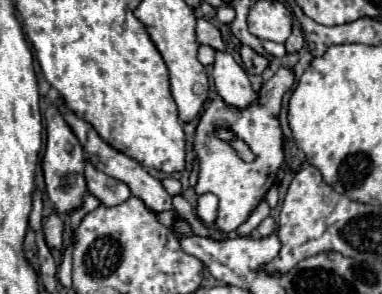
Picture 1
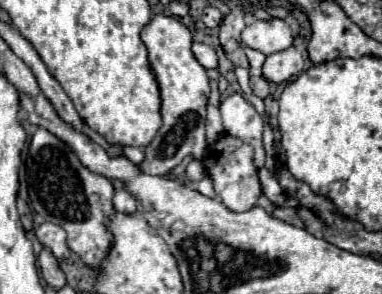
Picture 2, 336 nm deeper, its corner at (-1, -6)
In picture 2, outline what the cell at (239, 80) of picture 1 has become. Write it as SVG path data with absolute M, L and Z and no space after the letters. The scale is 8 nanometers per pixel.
M231 93L221 101L221 117L225 133L239 137L255 149L255 167L265 165L265 145L263 145L263 119L255 107L241 95Z

